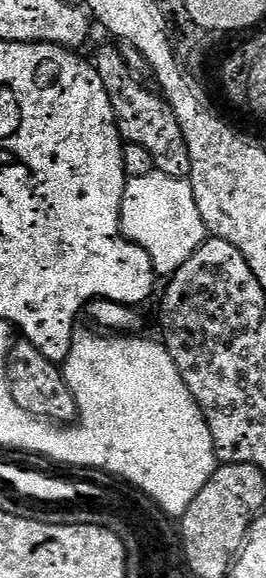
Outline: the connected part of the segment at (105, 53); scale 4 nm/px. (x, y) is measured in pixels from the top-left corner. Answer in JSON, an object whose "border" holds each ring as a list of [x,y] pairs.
{"border":[[[116,47],[98,48],[94,66],[98,77],[102,77],[102,85],[106,85],[106,93],[110,97],[110,105],[114,109],[116,128],[120,130],[121,140],[124,143],[142,145],[142,149],[146,149],[146,153],[150,153],[150,157],[154,157],[156,170],[166,173],[170,177],[188,179],[190,153],[186,149],[186,141],[182,137],[178,117],[174,117],[170,105],[155,90],[147,91],[136,80],[139,78],[129,69],[121,48]]]}

